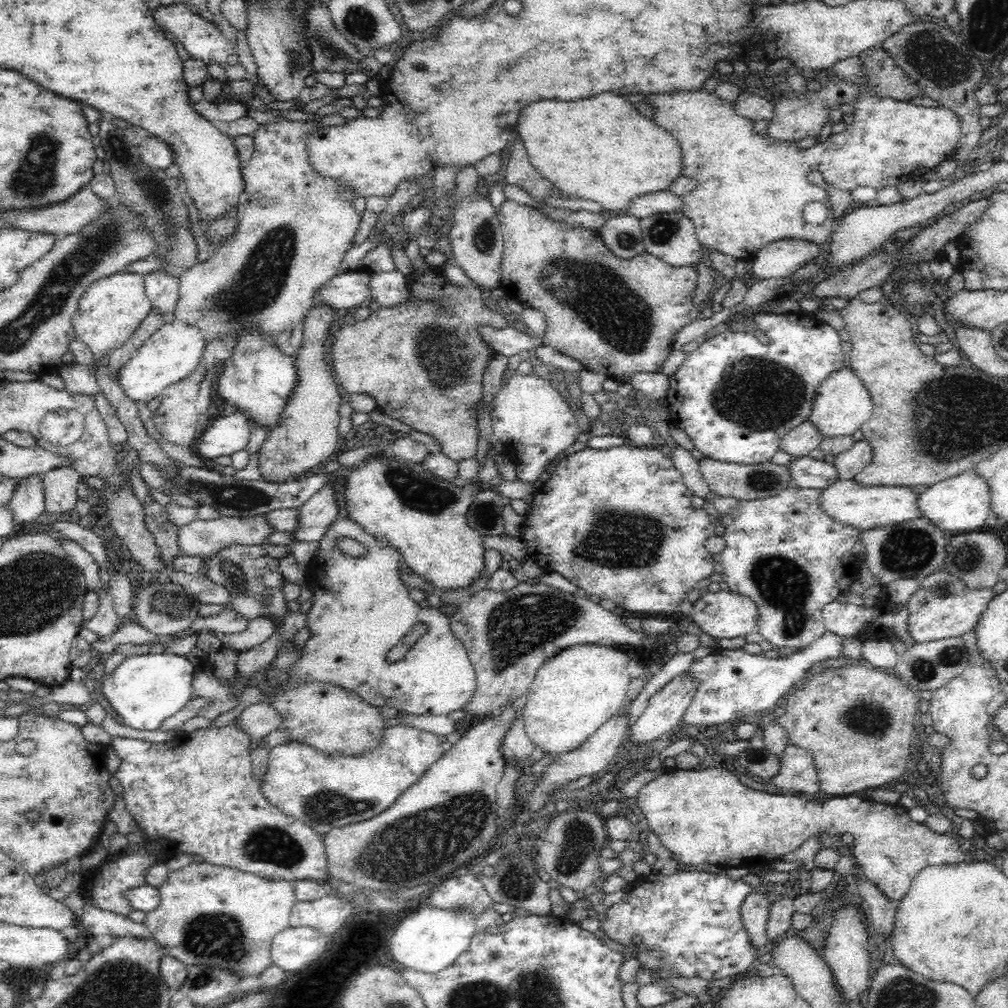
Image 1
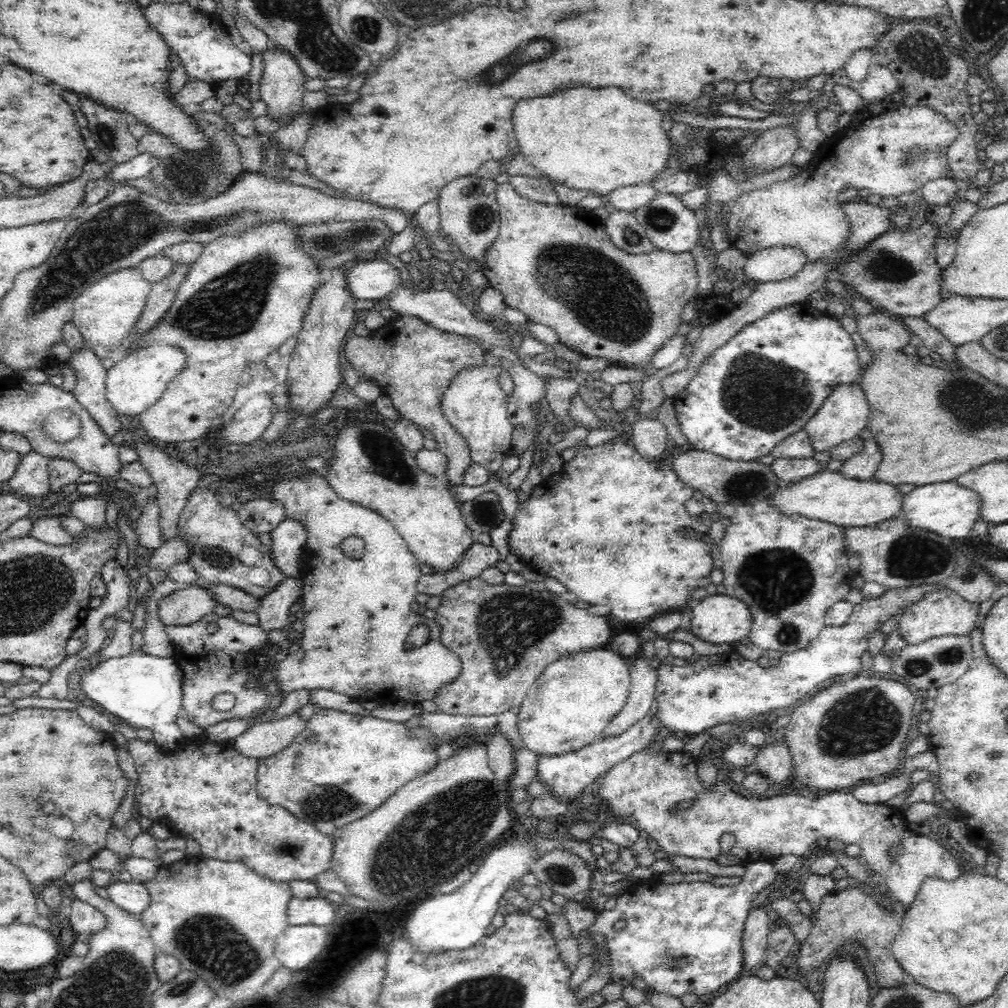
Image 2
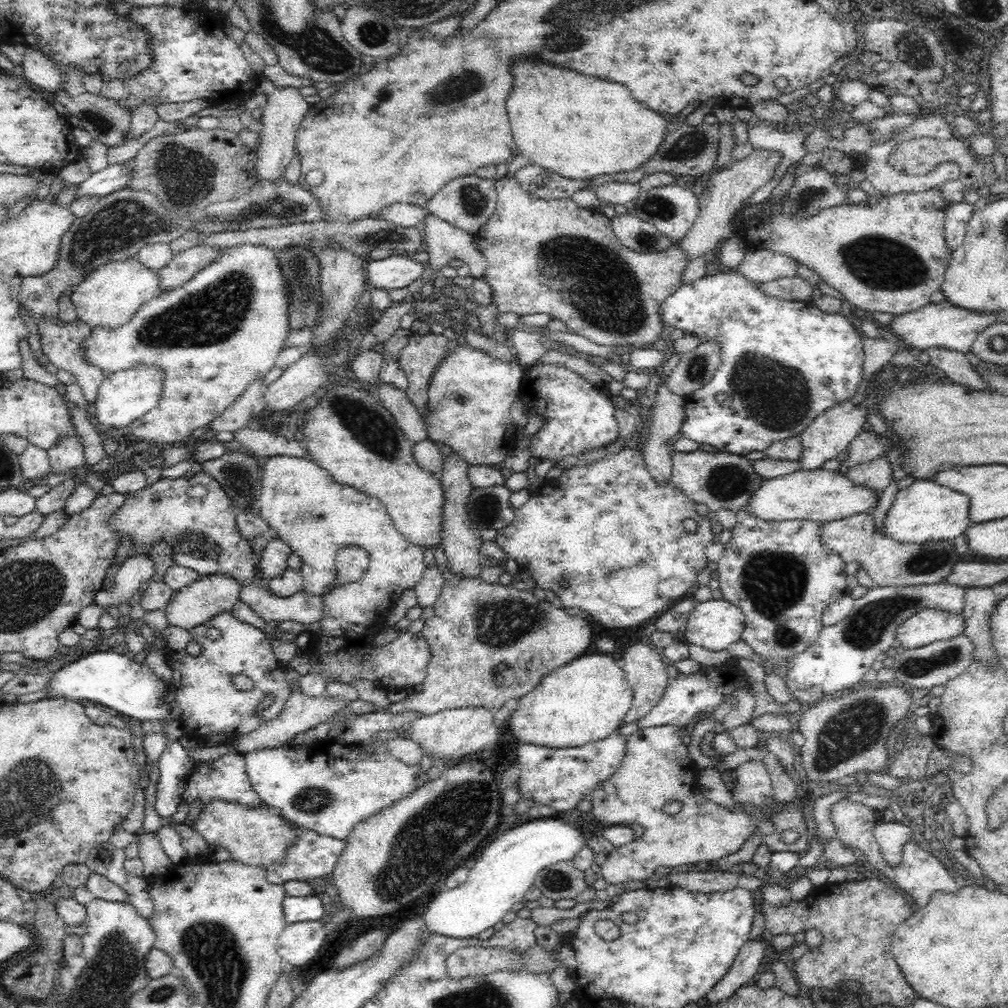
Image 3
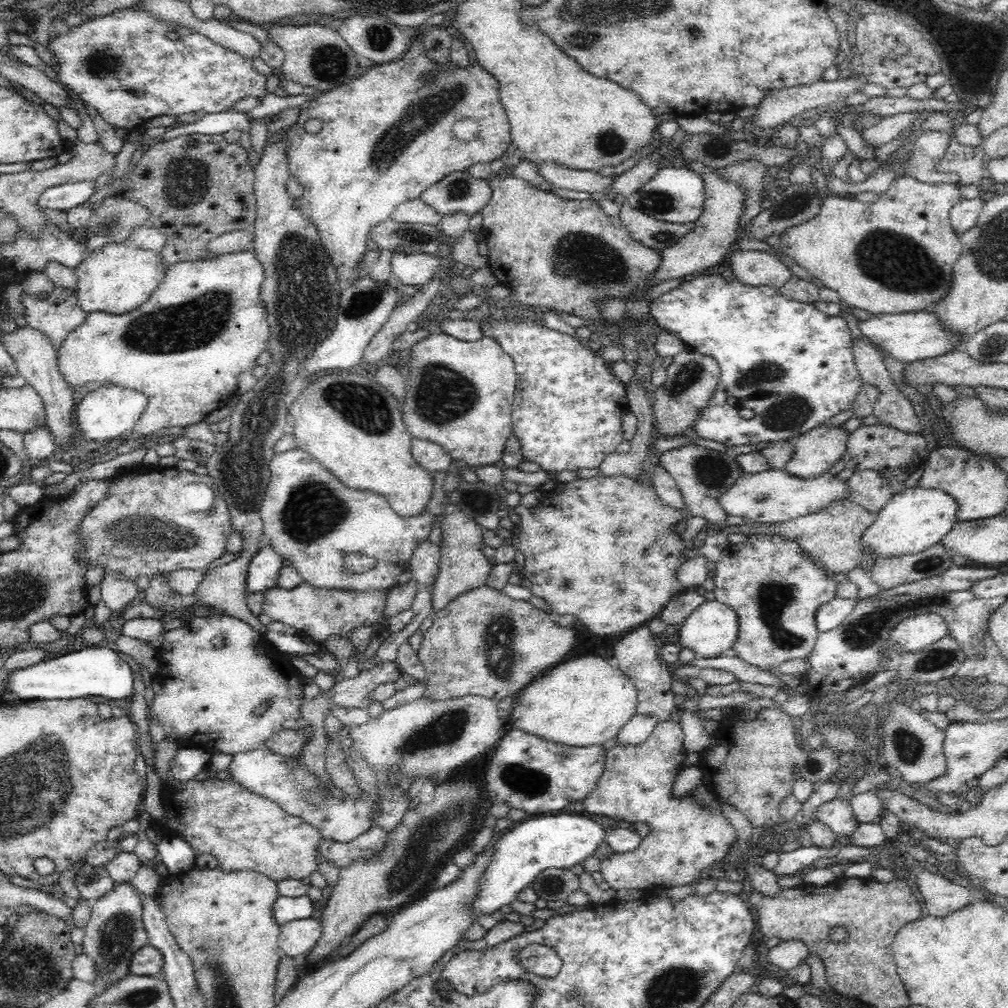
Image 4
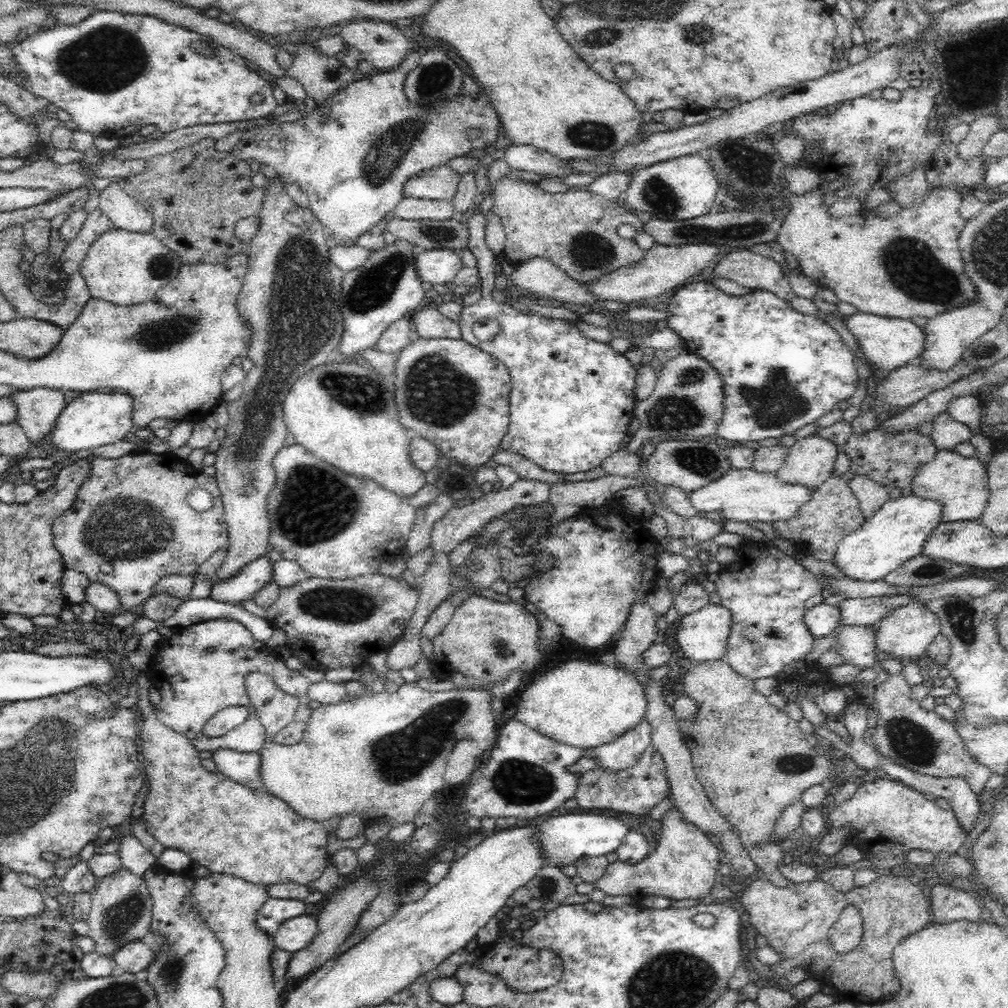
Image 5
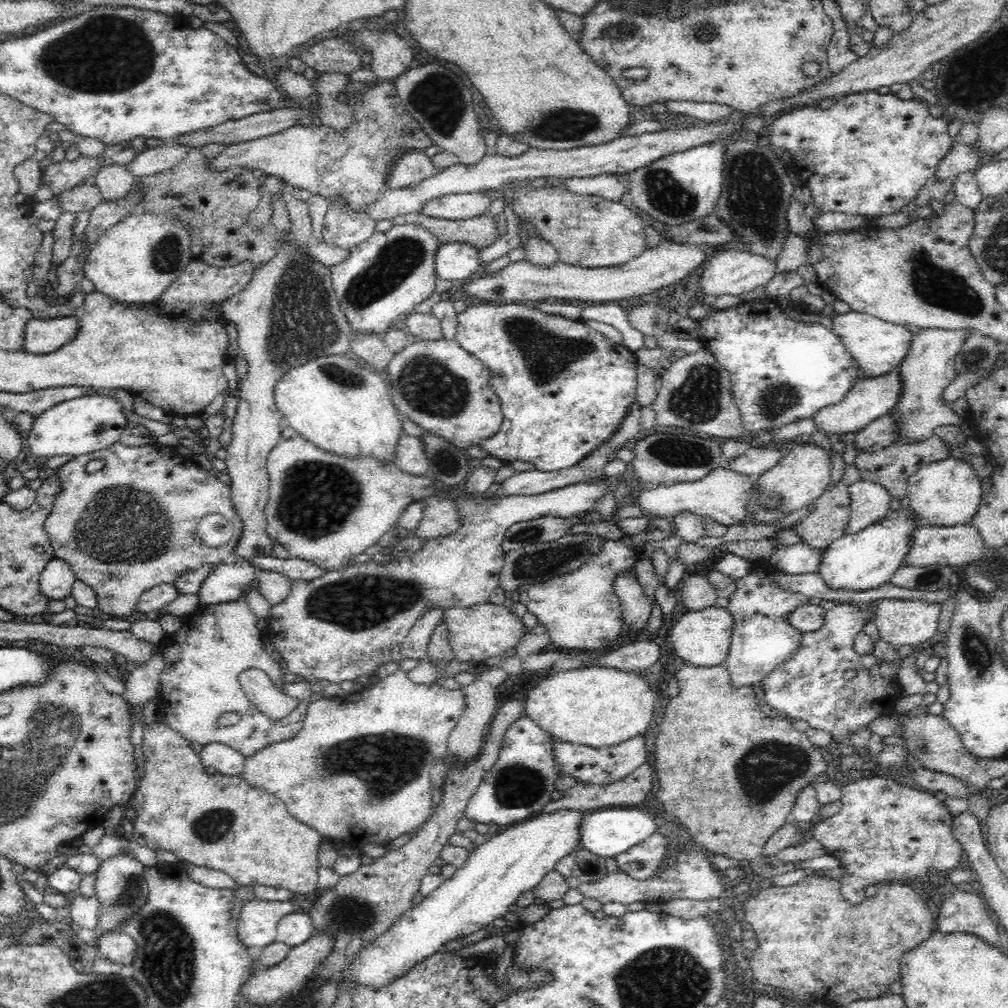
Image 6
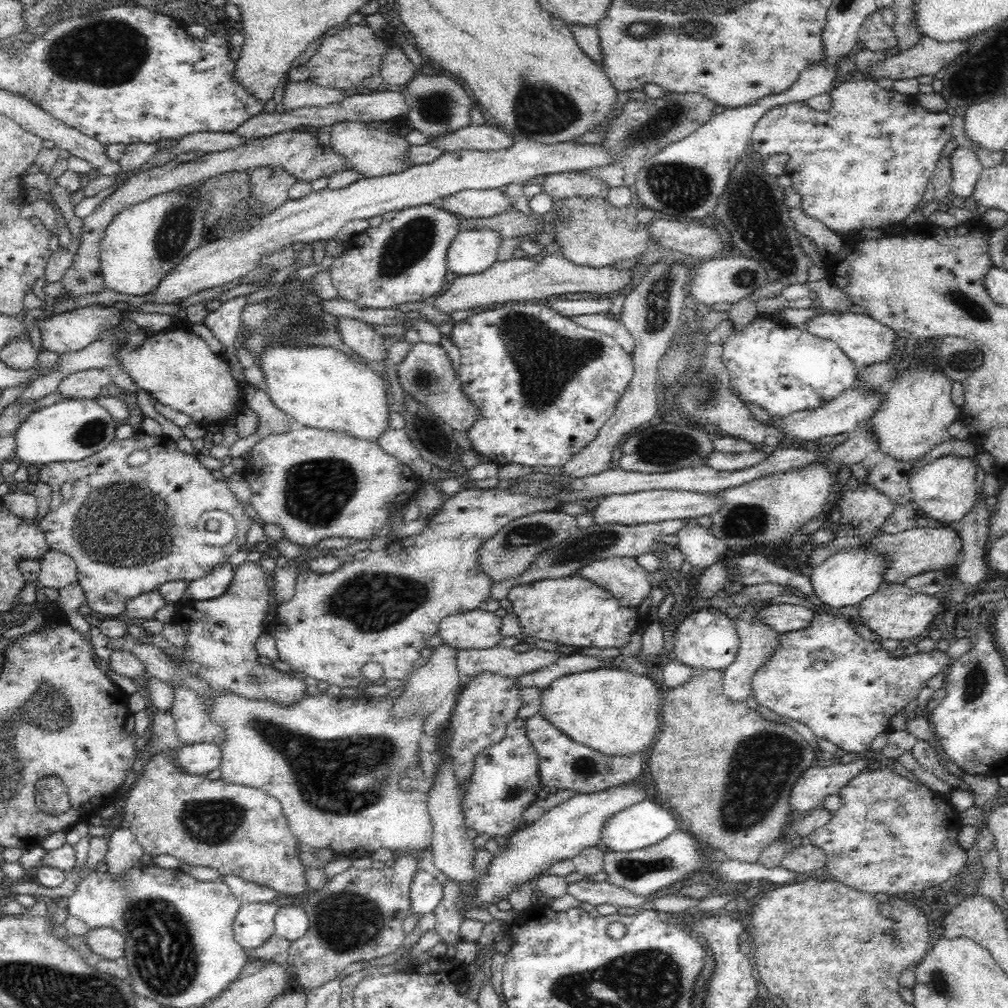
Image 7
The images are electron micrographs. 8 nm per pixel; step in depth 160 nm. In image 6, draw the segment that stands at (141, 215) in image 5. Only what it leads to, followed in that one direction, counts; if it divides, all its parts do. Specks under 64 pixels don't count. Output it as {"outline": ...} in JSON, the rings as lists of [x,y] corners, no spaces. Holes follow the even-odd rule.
{"outline":[[[104,164],[98,169],[94,177],[103,200],[120,200],[136,180],[128,173],[126,164]]]}

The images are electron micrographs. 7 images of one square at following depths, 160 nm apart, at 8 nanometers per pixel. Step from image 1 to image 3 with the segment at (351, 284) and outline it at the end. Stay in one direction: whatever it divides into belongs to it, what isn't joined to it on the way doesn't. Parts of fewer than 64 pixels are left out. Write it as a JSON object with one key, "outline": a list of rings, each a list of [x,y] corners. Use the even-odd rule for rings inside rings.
{"outline":[[[389,255],[384,259],[367,259],[367,284],[371,289],[385,288],[386,290],[396,290],[396,288],[406,288],[415,280],[418,280],[426,264],[414,261],[410,256]]]}

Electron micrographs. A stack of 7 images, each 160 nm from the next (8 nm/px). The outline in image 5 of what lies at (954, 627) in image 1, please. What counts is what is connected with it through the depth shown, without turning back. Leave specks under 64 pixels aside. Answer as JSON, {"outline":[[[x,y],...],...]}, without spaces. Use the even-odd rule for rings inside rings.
{"outline":[[[912,602],[892,610],[890,614],[884,614],[876,627],[875,646],[878,651],[920,660],[927,646],[941,632],[941,621],[940,615],[930,611],[928,606]]]}

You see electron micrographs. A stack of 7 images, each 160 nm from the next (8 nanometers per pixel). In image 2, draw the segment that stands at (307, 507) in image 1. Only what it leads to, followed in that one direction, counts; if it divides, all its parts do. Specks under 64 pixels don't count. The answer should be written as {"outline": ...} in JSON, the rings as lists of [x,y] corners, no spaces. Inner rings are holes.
{"outline":[[[285,519],[269,534],[273,564],[284,577],[301,577],[303,565],[299,564],[299,557],[304,555],[306,528],[302,523]]]}

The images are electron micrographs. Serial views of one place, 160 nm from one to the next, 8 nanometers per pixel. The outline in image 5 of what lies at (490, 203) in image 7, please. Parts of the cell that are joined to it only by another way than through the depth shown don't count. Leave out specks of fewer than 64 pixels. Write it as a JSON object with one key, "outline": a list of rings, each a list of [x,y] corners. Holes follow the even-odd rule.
{"outline":[[[403,198],[396,205],[394,212],[396,217],[404,220],[448,220],[462,216],[455,212],[452,198],[450,200]]]}

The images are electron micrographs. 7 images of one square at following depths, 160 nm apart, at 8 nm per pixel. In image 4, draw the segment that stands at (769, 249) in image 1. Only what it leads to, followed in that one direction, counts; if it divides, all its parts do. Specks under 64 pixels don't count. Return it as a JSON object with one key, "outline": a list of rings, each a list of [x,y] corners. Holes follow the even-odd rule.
{"outline":[[[736,251],[726,267],[730,268],[738,282],[748,286],[781,289],[792,278],[792,273],[778,257],[766,251]]]}

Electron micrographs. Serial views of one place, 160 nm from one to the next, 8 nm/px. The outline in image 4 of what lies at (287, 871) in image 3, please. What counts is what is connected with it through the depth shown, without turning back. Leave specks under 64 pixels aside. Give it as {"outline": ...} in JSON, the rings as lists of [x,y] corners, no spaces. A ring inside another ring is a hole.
{"outline":[[[371,826],[366,832],[362,832],[360,836],[346,844],[322,839],[317,851],[322,861],[332,860],[336,866],[346,868],[353,862],[379,855],[388,841],[388,830]]]}

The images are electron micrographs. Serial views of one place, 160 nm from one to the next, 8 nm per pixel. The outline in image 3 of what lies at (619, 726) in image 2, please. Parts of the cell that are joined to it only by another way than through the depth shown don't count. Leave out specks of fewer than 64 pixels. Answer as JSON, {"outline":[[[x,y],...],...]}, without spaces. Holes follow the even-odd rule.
{"outline":[[[640,640],[627,643],[624,648],[620,648],[617,660],[621,670],[625,673],[630,688],[633,690],[633,703],[623,722],[636,722],[638,718],[646,716],[661,701],[669,682],[666,670],[667,663],[664,661],[661,648]]]}

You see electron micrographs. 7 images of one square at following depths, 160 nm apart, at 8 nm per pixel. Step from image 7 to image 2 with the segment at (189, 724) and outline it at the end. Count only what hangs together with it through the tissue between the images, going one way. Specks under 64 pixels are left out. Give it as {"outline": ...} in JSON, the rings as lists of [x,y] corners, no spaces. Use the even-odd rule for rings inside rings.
{"outline":[[[212,612],[194,624],[167,626],[165,629],[174,649],[172,658],[183,673],[181,708],[192,724],[196,724],[203,731],[212,724],[232,719],[254,726],[256,720],[268,714],[272,694],[266,690],[268,682],[261,675],[264,670],[260,674],[254,674],[254,669],[249,668],[251,658],[258,656],[258,650],[268,642],[268,632],[260,625],[242,623],[234,617],[218,616]],[[210,622],[216,622],[219,626],[218,631],[213,634],[206,631],[206,625]],[[249,681],[254,682],[252,688],[245,686]],[[222,693],[235,696],[236,706],[232,710],[218,712],[212,708],[212,698]]]}

